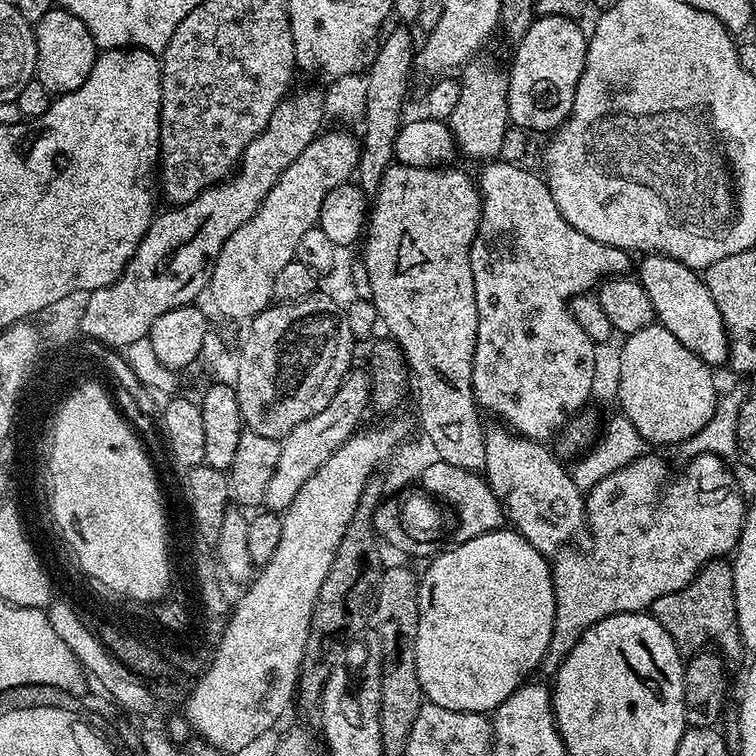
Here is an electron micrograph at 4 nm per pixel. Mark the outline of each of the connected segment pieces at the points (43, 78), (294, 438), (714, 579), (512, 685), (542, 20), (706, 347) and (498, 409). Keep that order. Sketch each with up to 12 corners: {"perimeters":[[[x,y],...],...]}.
{"perimeters":[[[53,6],[34,25],[36,75],[50,94],[86,82],[98,45]],[[367,371],[283,437],[263,507],[283,513],[361,427]],[[712,560],[650,614],[681,653],[745,651],[734,570]],[[515,530],[431,558],[420,691],[491,713],[548,655],[547,555]],[[536,16],[515,45],[508,118],[548,134],[572,113],[588,36]],[[648,254],[638,279],[659,324],[704,364],[728,331],[701,273]],[[478,175],[474,394],[548,442],[597,345],[569,308],[633,257],[543,175]]]}

